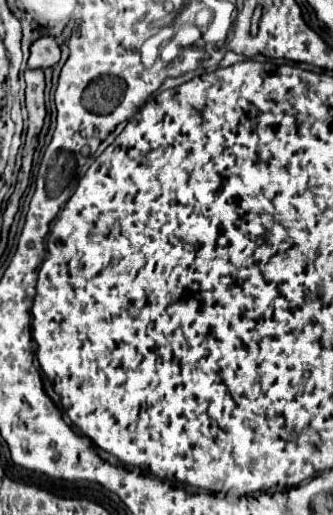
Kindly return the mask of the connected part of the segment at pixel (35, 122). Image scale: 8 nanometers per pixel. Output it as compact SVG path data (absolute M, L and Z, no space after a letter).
M41 69L25 71L25 103L28 111L27 137L37 137L45 119L45 75Z

